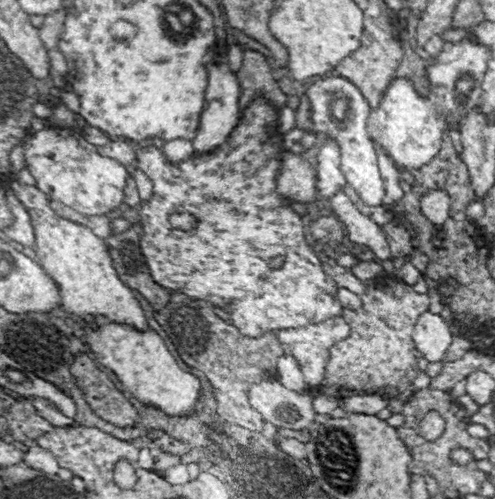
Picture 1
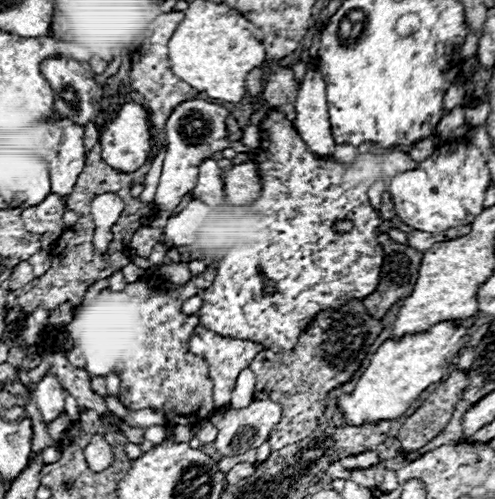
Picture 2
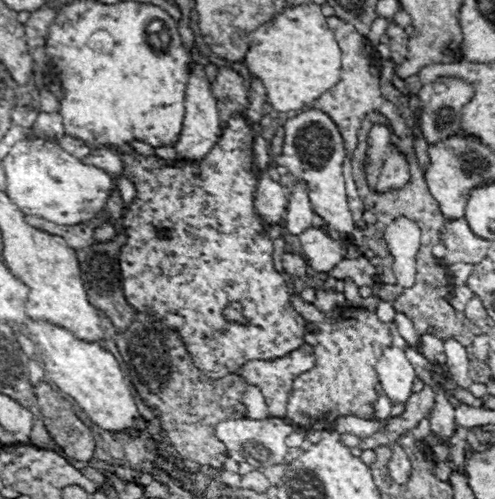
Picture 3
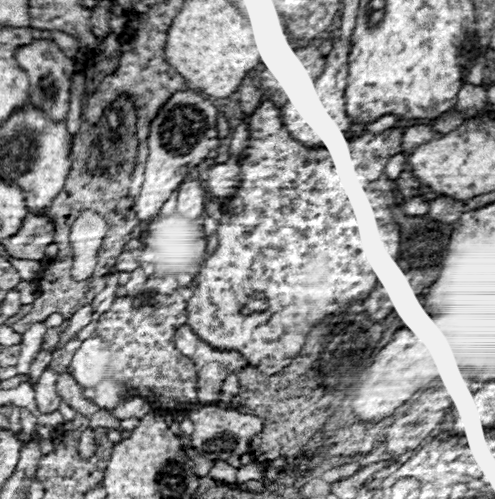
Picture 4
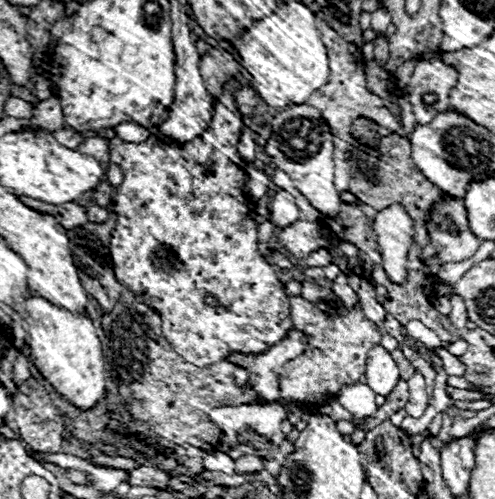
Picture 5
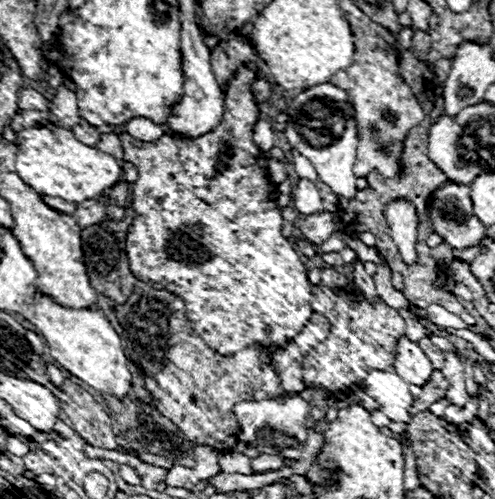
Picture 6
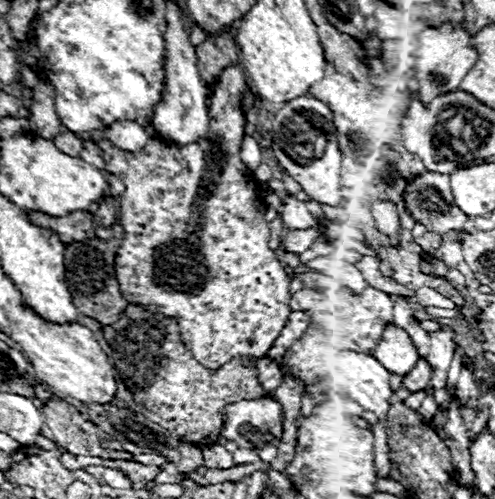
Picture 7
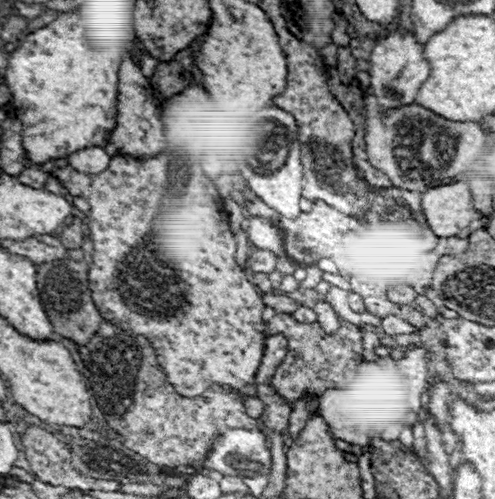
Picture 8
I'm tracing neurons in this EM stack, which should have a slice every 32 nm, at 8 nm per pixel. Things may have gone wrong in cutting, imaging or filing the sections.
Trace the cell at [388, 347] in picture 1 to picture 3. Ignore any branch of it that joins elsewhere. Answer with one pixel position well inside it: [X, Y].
[345, 383]

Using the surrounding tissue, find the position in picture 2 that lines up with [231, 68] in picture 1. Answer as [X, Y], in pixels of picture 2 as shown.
[303, 87]

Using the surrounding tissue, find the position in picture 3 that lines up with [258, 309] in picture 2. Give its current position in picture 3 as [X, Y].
[242, 333]

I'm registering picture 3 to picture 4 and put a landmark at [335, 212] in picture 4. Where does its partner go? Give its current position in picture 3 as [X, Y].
[166, 224]

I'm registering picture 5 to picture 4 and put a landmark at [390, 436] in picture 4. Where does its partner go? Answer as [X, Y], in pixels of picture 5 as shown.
[58, 432]

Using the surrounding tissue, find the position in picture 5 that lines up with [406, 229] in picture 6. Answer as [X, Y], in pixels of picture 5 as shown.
[394, 242]

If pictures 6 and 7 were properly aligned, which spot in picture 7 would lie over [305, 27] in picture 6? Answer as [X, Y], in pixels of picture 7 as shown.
[281, 38]

